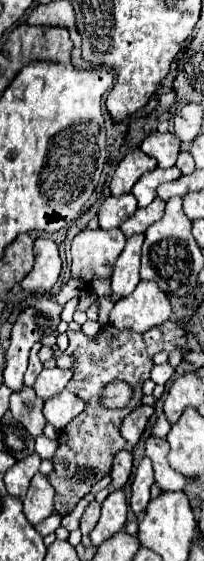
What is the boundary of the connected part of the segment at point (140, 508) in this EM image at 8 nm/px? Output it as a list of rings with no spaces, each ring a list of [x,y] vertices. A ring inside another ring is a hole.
[[[142,458],[142,462],[136,468],[134,480],[132,480],[132,496],[130,496],[130,508],[136,512],[138,518],[144,516],[144,510],[150,502],[150,486],[154,484],[154,470],[150,458]]]

